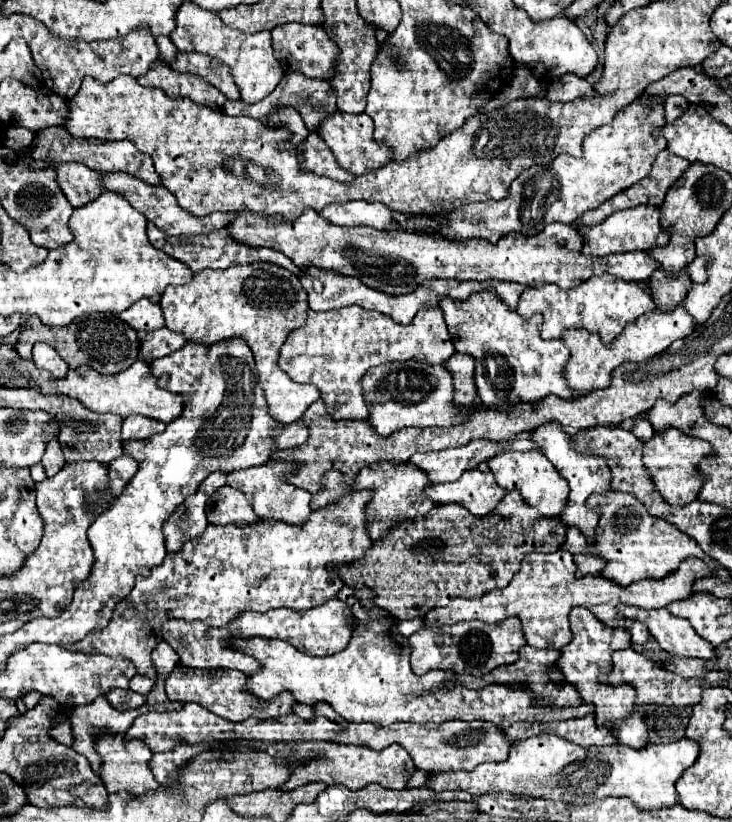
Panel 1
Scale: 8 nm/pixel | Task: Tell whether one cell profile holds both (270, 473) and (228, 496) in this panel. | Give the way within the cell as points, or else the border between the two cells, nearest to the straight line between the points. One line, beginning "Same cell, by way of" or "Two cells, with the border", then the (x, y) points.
Two cells, with the border (227, 484), (234, 486), (234, 489), (239, 489), (244, 493), (250, 505), (252, 505), (255, 514), (261, 520)

